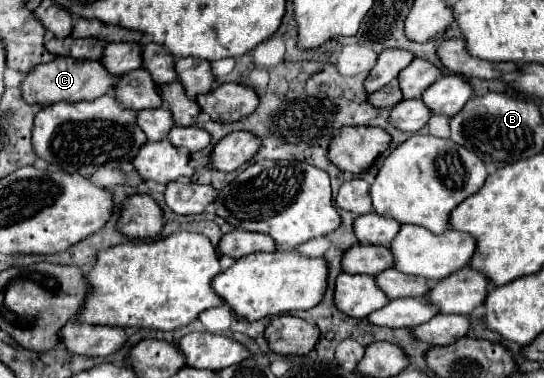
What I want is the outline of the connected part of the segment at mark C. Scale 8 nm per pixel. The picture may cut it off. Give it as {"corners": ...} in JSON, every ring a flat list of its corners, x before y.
{"corners":[[56,57,50,63,32,67,24,77,24,81,20,83,20,91,24,101,30,105,54,105,60,101,78,103,78,101,98,99,110,93,114,85,116,85,116,77,110,75,98,61,76,61,70,57]]}

